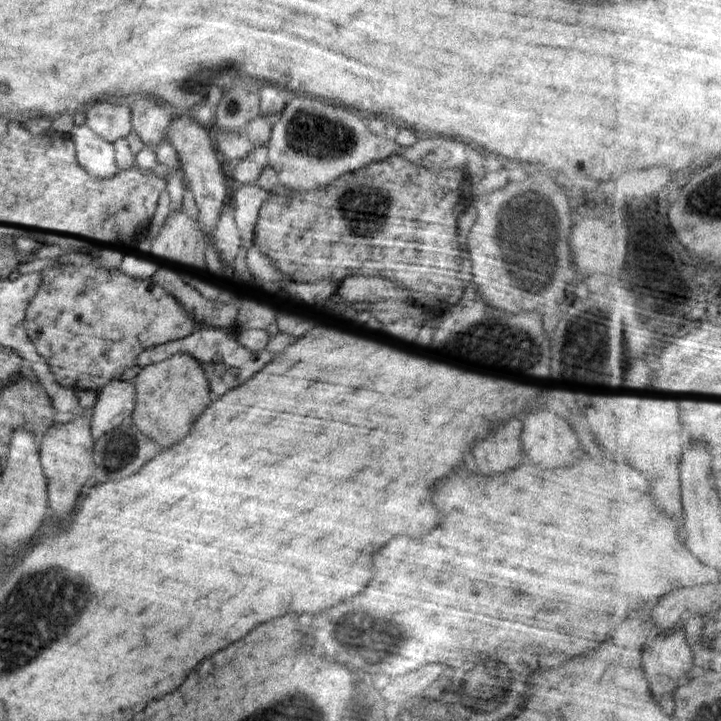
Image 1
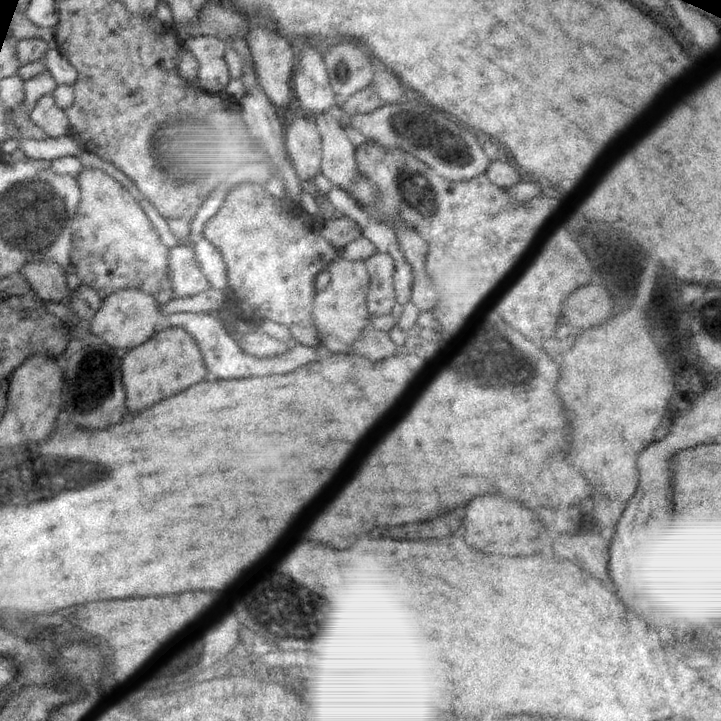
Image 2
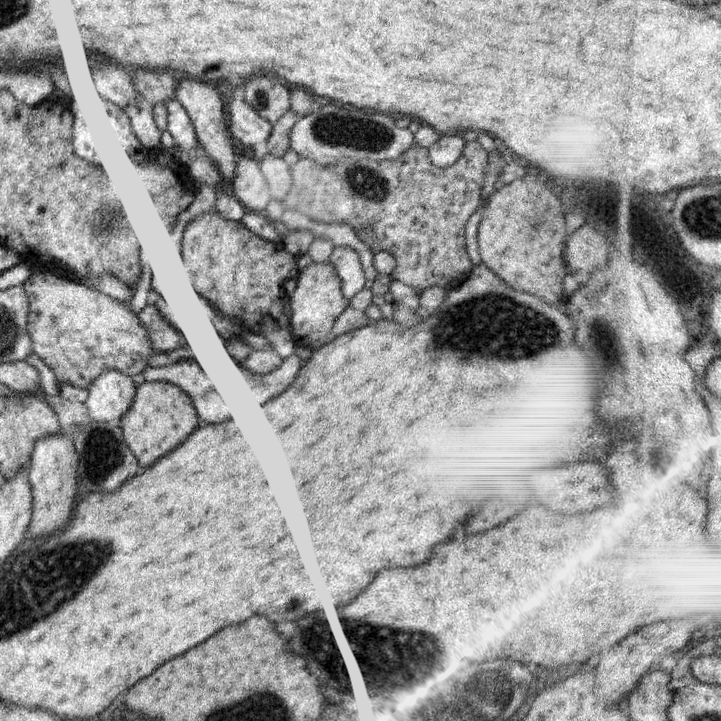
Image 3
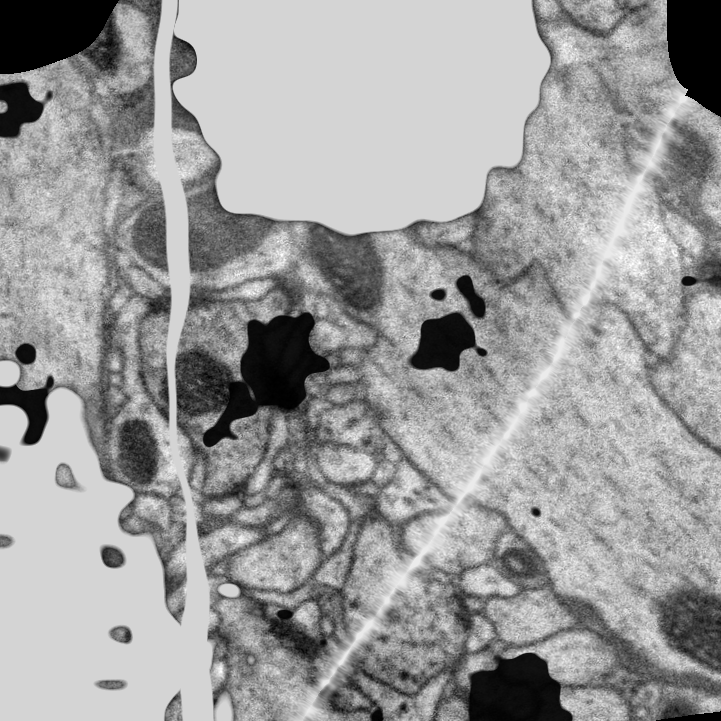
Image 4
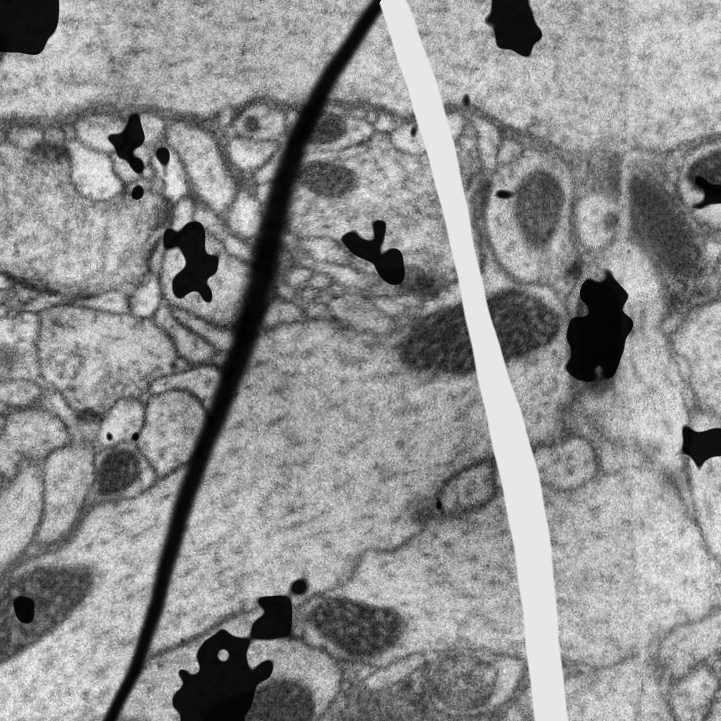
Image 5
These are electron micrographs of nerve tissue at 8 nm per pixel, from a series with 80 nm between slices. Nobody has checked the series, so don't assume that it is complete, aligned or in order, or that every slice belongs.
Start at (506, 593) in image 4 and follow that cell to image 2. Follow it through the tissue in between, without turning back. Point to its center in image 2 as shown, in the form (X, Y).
(130, 317)

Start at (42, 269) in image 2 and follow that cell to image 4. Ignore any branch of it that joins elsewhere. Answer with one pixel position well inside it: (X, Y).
(453, 716)

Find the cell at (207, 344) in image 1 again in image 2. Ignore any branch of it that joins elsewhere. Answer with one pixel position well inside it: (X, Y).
(224, 359)

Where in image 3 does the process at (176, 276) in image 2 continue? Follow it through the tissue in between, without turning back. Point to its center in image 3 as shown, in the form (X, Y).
(163, 337)

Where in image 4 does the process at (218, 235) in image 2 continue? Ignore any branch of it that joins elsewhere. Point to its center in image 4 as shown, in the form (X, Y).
(281, 562)

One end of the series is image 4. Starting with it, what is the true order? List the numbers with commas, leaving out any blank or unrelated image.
4, 1, 5, 3, 2

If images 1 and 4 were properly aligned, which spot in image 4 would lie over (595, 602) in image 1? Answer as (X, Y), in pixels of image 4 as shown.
(568, 86)

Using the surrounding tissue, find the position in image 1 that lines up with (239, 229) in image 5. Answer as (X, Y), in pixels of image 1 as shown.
(219, 234)

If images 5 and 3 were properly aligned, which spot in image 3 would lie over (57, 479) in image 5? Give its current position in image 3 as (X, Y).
(49, 458)

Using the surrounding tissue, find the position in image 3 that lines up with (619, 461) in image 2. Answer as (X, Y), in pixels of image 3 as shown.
(679, 387)

